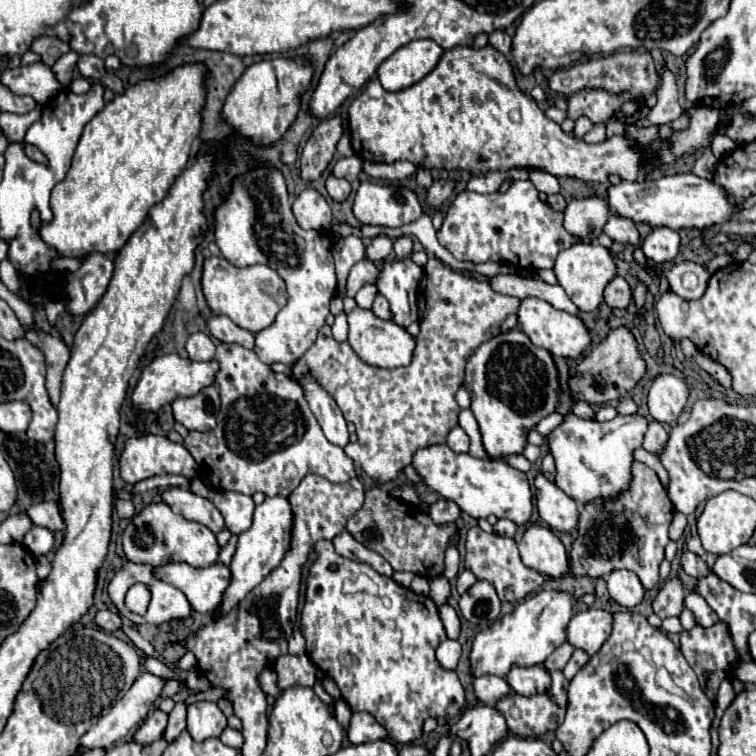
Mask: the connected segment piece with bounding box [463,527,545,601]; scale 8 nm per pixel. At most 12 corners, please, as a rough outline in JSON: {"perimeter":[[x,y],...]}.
{"perimeter":[[469,529],[463,563],[501,601],[535,593],[543,575],[523,565],[517,543]]}

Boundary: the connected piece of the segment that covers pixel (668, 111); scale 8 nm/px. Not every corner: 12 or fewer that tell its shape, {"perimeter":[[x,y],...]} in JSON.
{"perimeter":[[665,65],[657,105],[639,125],[663,125],[681,117],[677,83]]}

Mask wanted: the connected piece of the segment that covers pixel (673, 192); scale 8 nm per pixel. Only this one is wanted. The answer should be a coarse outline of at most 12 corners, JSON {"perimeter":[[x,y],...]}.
{"perimeter":[[693,173],[607,189],[611,215],[703,229],[737,213]]}

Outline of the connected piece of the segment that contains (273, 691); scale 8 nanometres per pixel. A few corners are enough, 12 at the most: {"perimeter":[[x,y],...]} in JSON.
{"perimeter":[[271,667],[259,673],[261,689],[273,697],[277,691],[277,675]]}

